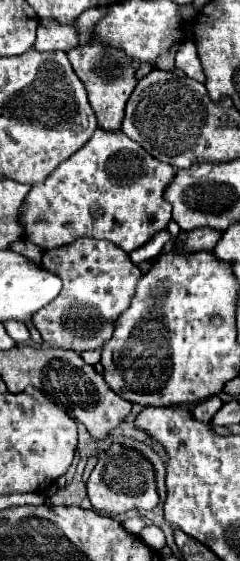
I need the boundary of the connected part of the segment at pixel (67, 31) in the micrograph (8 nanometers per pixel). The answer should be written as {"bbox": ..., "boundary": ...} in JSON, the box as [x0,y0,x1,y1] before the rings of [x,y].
{"bbox":[34,20,78,52],"boundary":[[[40,20],[38,36],[36,36],[36,44],[34,44],[34,48],[38,52],[48,52],[48,50],[68,52],[76,44],[78,44],[78,32],[74,28],[74,22],[62,26],[60,22]]]}

